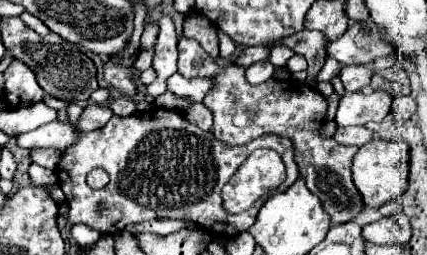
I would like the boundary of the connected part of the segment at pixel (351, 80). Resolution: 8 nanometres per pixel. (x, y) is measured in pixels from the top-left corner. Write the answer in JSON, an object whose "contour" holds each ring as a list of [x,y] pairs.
{"contour":[[[343,67],[339,77],[345,85],[345,91],[355,93],[371,83],[371,75],[373,75],[373,71],[369,67]]]}

